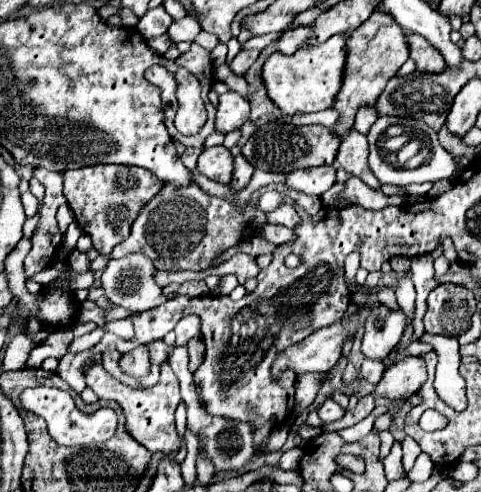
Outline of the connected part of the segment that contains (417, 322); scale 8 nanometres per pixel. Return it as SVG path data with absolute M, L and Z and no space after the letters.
M421 254L421 256L415 256L413 262L411 262L411 276L413 276L413 282L415 282L415 290L417 290L417 310L414 313L414 334L412 342L419 340L424 333L423 326L423 314L425 314L425 302L427 302L427 296L429 292L437 286L435 278L433 278L433 256L431 254Z

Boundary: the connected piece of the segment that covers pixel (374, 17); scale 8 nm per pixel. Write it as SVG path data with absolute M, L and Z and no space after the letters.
M375 10L363 22L363 26L359 26L357 30L349 34L347 58L345 58L345 68L343 68L343 86L331 106L339 112L339 120L333 126L333 132L339 138L343 138L353 128L355 114L361 106L373 106L377 102L389 78L393 78L399 72L399 68L403 66L407 58L409 58L409 50L403 38L403 30L397 26L397 22L391 16L379 14L379 10Z

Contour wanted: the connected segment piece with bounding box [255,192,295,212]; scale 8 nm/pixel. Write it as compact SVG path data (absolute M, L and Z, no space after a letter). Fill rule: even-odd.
M265 192L255 206L263 212L271 212L271 210L275 210L275 206L279 206L279 202L291 202L295 206L295 202L289 196L281 194L281 192Z

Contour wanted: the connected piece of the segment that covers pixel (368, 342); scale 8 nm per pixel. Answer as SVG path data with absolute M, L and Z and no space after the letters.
M385 304L373 306L365 318L365 334L361 352L365 358L383 360L399 344L407 328L403 310L389 310Z

